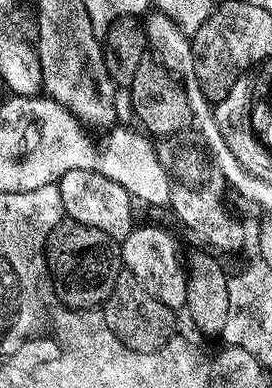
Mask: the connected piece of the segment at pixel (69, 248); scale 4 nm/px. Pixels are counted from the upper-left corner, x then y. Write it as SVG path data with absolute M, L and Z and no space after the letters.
M63 220L54 231L50 231L48 242L44 248L44 258L48 264L48 277L52 280L52 289L56 297L68 309L95 310L103 306L104 301L114 291L114 283L122 272L122 262L117 246L102 231L94 231L94 227L86 227L77 221Z

